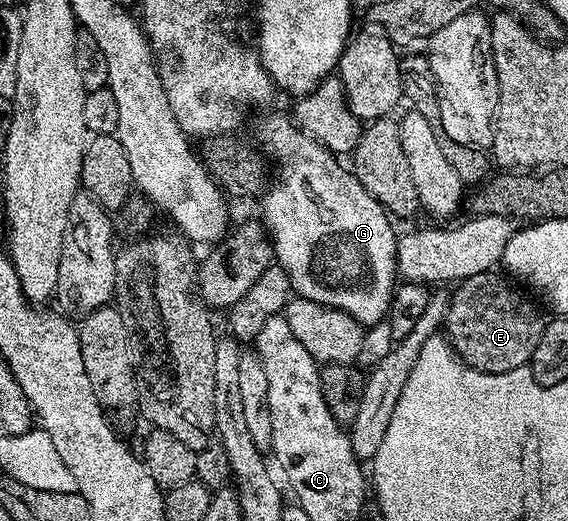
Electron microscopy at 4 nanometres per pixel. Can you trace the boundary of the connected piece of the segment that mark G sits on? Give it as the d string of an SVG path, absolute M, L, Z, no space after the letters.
M273 114L270 118L263 119L257 126L257 142L256 145L259 147L260 153L266 159L272 160L274 158L277 161L277 179L274 182L272 179L271 185L259 198L259 203L261 202L261 215L259 215L259 218L269 232L276 265L281 266L289 277L292 293L298 298L306 298L315 304L323 304L333 310L347 312L349 318L353 318L366 328L372 328L376 322L384 323L389 312L389 306L393 303L393 291L399 285L399 275L397 273L398 235L393 234L392 224L394 225L394 223L391 221L389 211L382 208L379 200L375 200L375 196L371 196L371 192L367 192L367 188L363 188L363 184L359 184L359 180L353 174L352 169L346 163L344 166L341 163L344 161L338 155L332 154L326 146L319 144L311 135L306 134L292 117L286 116L284 118L281 114Z

